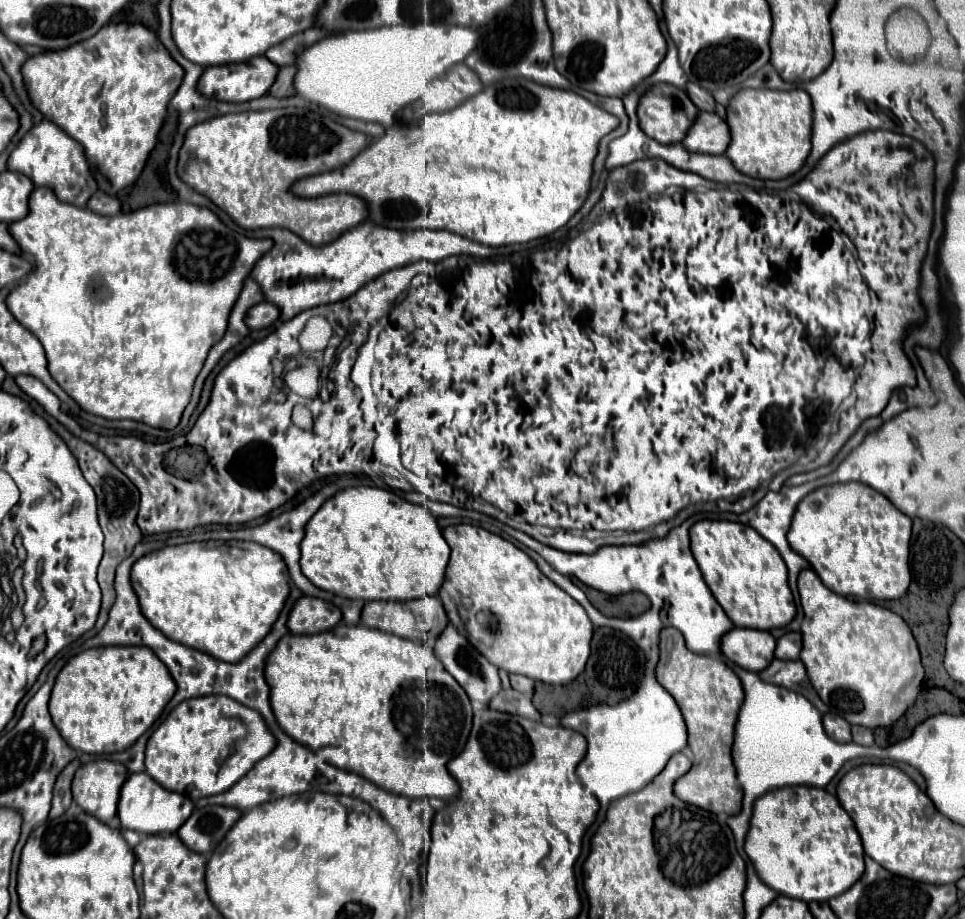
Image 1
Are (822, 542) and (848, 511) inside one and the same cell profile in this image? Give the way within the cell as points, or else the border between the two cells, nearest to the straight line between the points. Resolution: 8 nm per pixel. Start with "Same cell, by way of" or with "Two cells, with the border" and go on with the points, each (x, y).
Same cell, by way of (820, 542), (823, 527)

